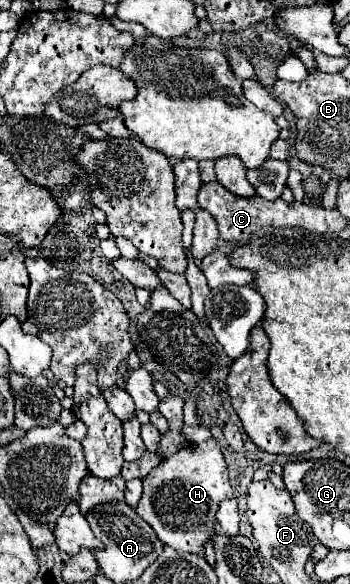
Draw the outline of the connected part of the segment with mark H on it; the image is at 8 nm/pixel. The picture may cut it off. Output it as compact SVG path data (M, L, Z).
M212 440L190 444L178 454L162 460L142 482L144 492L136 506L138 516L154 528L156 536L166 546L178 552L204 556L204 544L214 536L218 504L226 498L234 498L220 446Z

